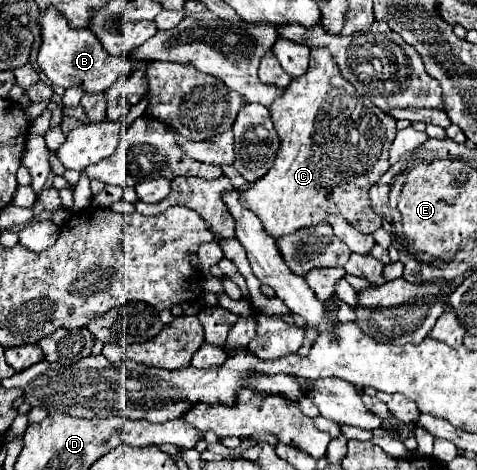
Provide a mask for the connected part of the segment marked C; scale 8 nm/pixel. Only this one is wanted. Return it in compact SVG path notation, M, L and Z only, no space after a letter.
M326 49L310 51L310 71L292 79L282 97L278 97L278 101L268 109L274 127L282 137L280 153L272 169L240 197L240 203L260 217L266 233L280 239L302 227L326 221L328 215L346 215L346 221L362 233L374 233L380 229L382 219L372 211L368 191L390 169L388 149L396 137L396 119L388 117L368 97L358 95L354 85L342 77L336 61L326 53Z

